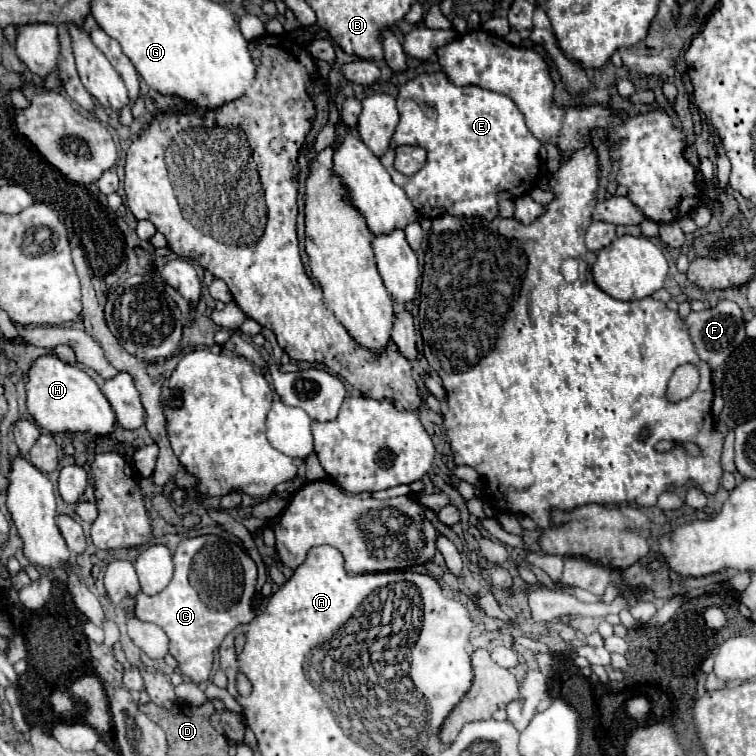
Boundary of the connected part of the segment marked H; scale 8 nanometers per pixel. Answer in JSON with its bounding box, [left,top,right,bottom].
[25,354,115,436]

